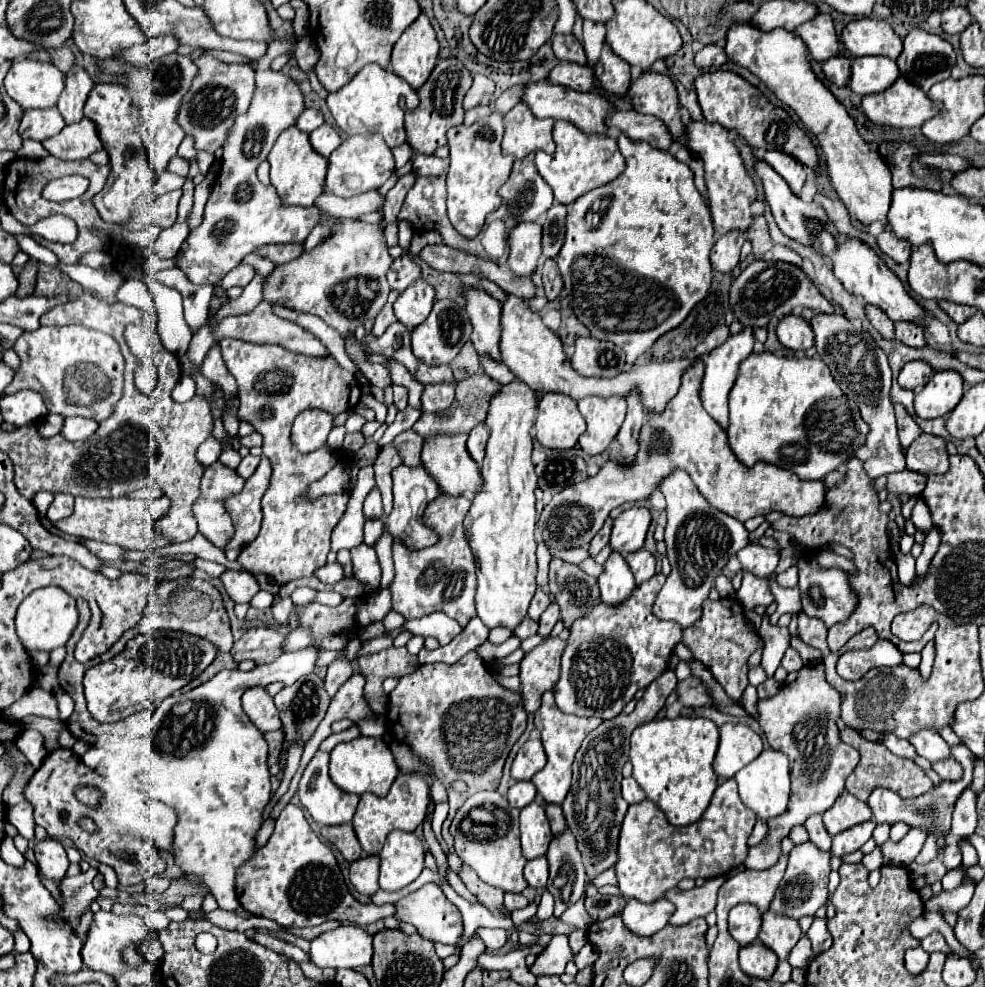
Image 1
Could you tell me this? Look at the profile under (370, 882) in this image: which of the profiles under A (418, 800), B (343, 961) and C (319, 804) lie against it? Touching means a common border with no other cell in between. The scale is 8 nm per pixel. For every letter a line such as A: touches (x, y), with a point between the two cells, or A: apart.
A: touches (371, 854)
B: apart
C: apart

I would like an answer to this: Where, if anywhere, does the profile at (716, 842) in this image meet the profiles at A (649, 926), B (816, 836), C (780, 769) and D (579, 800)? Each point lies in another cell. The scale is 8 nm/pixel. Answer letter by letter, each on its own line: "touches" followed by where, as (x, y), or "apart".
A: touches (644, 901)
B: apart
C: touches (742, 801)
D: touches (618, 835)

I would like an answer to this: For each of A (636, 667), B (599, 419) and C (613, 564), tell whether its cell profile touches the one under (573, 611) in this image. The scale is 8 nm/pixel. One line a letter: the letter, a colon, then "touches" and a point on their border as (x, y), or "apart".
A: touches (582, 616)
B: apart
C: touches (599, 590)

